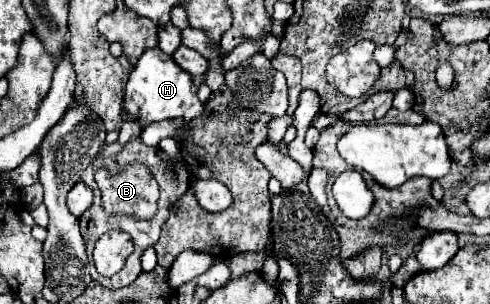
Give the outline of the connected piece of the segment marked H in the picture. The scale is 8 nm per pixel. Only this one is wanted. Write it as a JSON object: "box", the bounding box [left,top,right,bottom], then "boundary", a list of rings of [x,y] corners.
{"box":[100,48,204,158],"boundary":[[[160,48],[146,50],[138,64],[134,66],[130,80],[126,84],[126,96],[124,96],[124,108],[128,110],[130,116],[138,116],[140,122],[124,122],[120,130],[120,138],[114,144],[108,144],[100,150],[102,158],[112,158],[114,154],[120,152],[122,144],[142,132],[142,124],[146,122],[156,122],[156,120],[192,120],[198,116],[198,112],[203,112],[204,104],[200,104],[196,96],[196,86],[192,84],[192,76],[184,72],[172,56],[166,56]]]}

